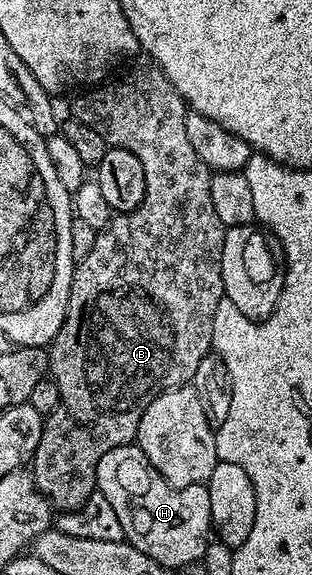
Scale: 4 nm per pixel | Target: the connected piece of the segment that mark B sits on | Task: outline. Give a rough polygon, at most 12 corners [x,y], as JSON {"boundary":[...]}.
{"boundary":[[154,63],[75,116],[146,195],[72,275],[30,472],[84,507],[213,352],[225,227]]}

